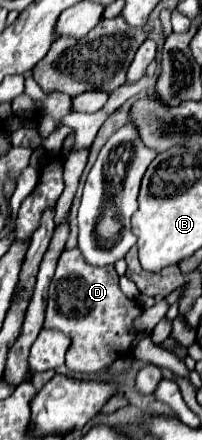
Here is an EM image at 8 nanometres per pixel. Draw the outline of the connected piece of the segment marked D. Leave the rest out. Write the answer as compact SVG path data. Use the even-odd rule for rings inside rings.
M66 249L56 265L56 273L50 281L46 303L46 329L58 329L70 337L70 349L66 353L66 367L76 373L98 373L108 369L116 359L130 351L134 341L134 319L142 307L138 301L128 299L118 287L118 273L114 265L92 267L80 255L80 249Z

